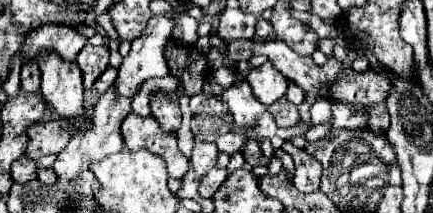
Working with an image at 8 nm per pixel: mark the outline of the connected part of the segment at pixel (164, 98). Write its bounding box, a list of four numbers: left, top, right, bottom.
[150,89,180,133]

